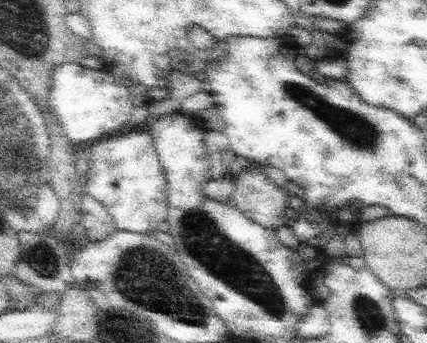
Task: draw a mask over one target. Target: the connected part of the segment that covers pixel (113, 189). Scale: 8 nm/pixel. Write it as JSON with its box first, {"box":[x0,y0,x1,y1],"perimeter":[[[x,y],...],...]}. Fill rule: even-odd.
{"box":[82,127,166,233],"perimeter":[[[128,127],[128,133],[110,135],[108,139],[92,143],[90,169],[82,181],[90,197],[104,205],[118,233],[146,233],[166,221],[166,173],[148,129]]]}

